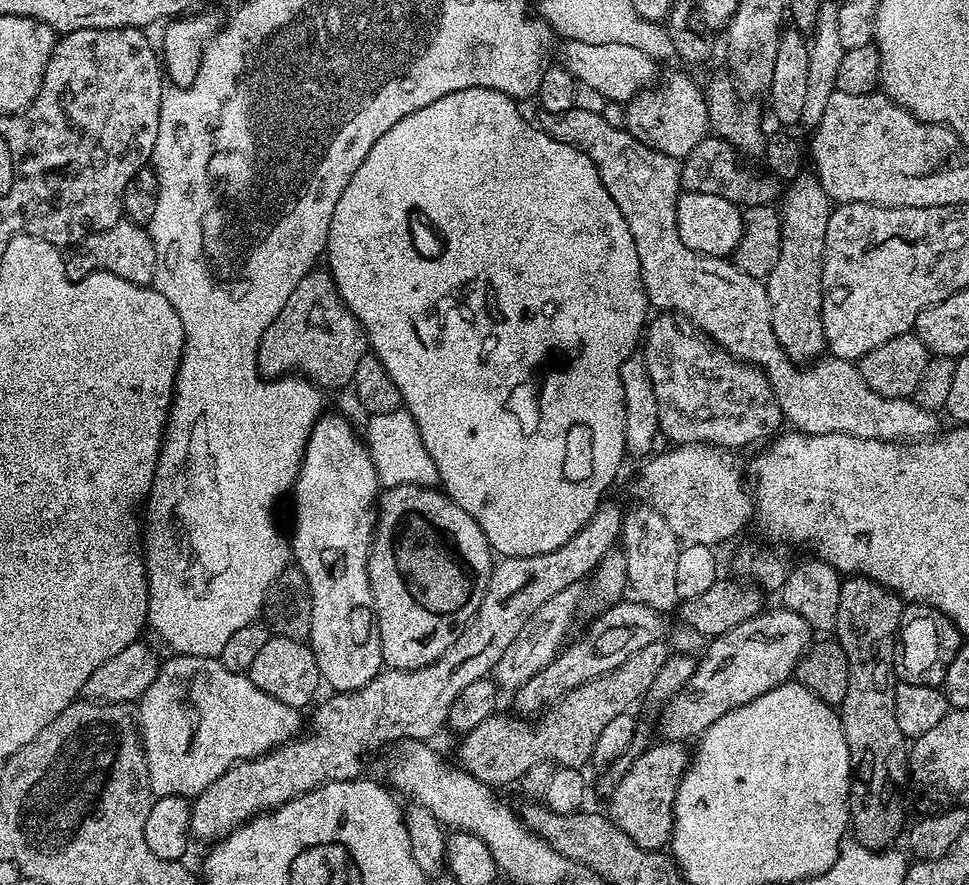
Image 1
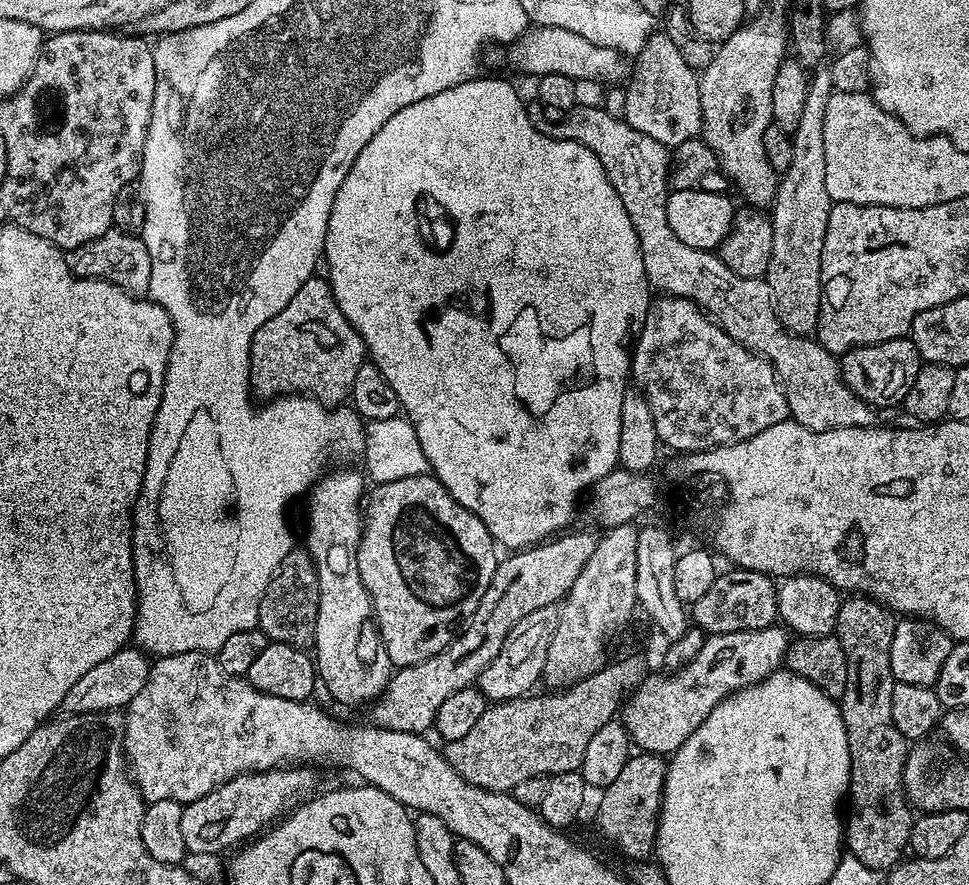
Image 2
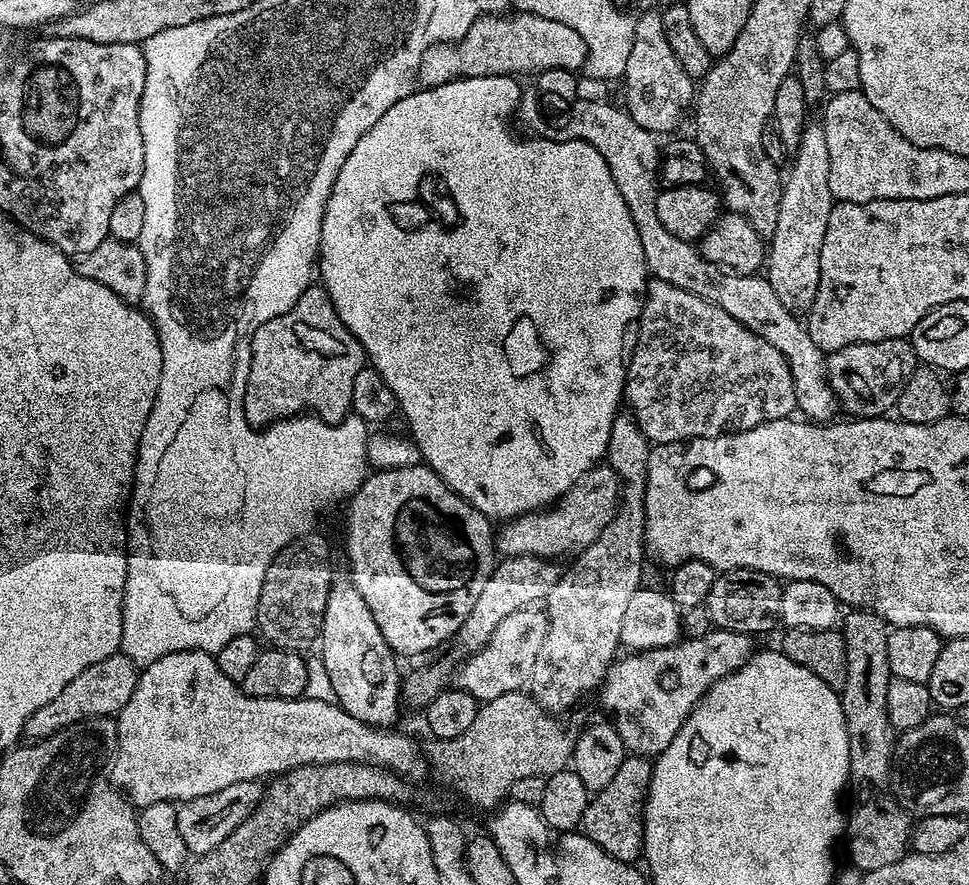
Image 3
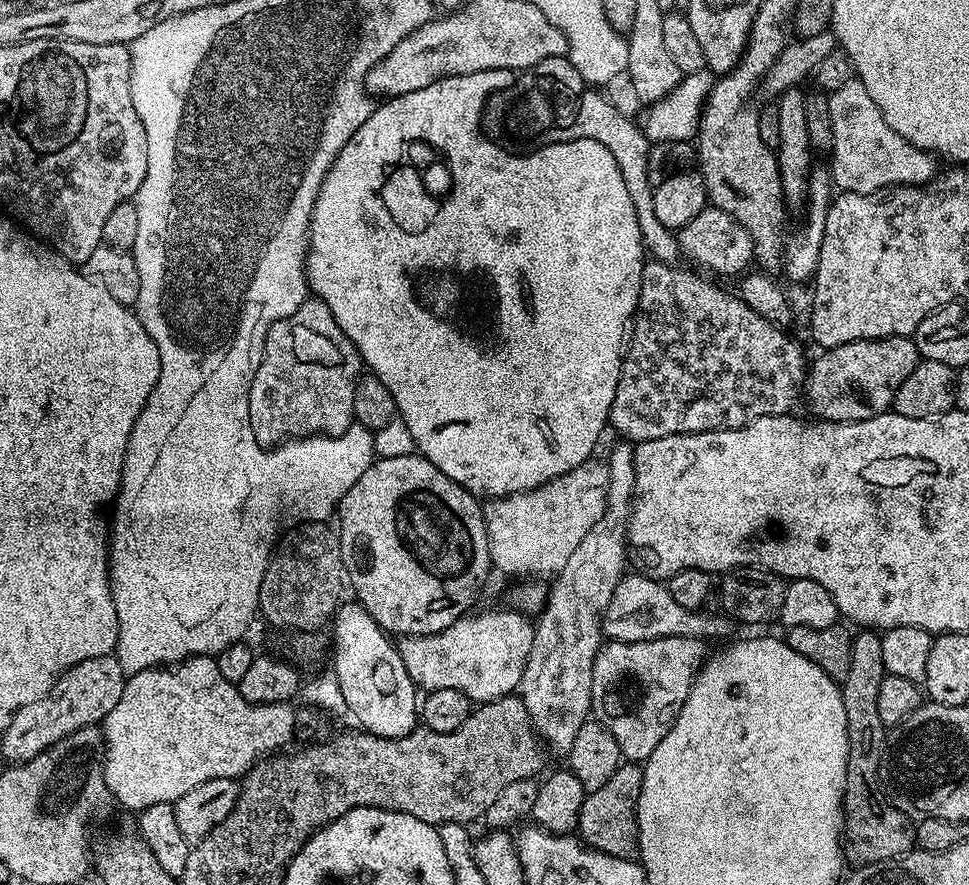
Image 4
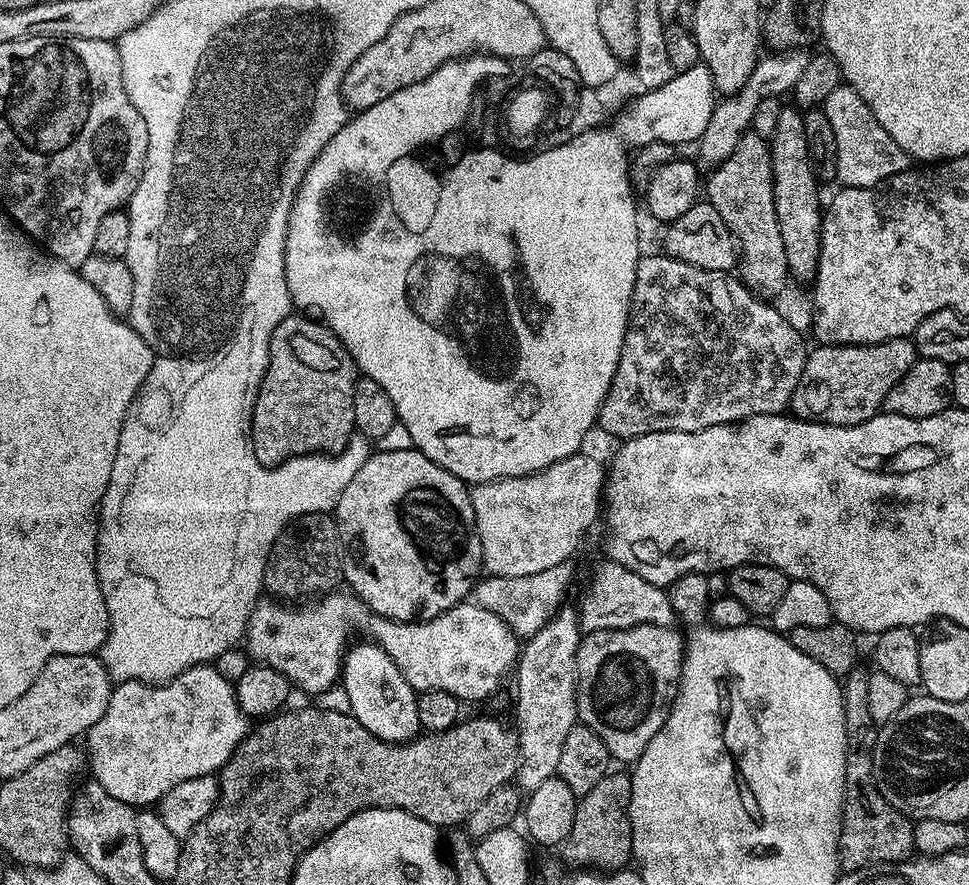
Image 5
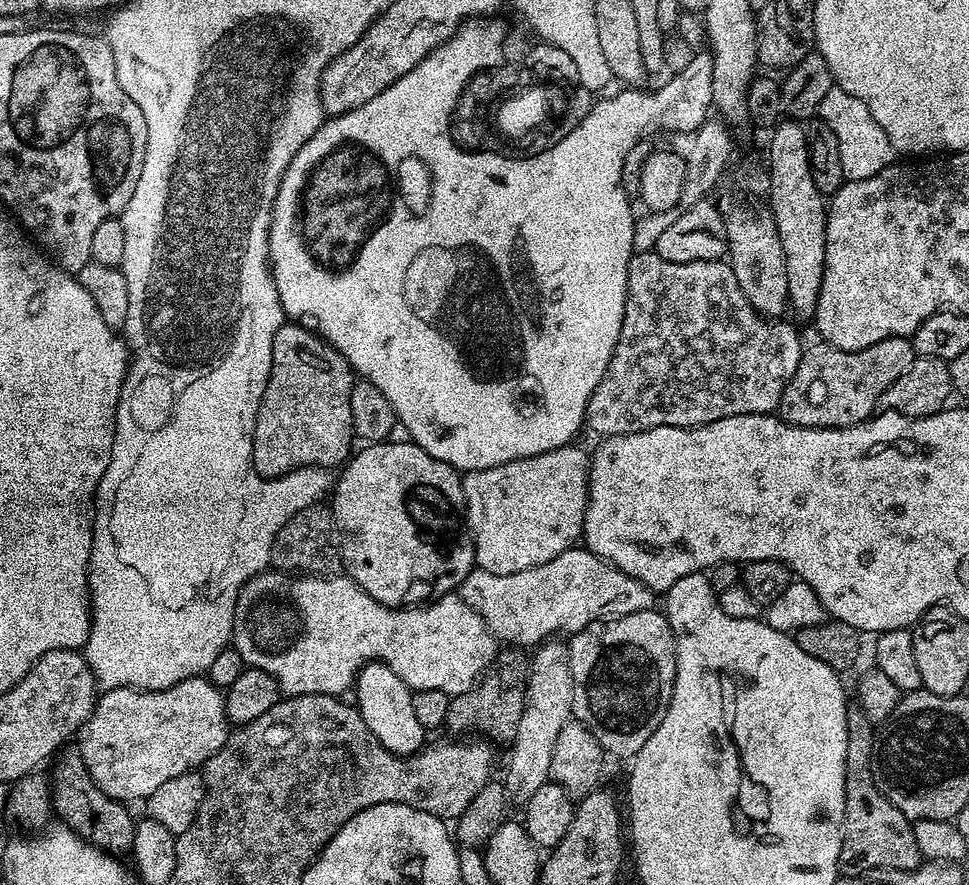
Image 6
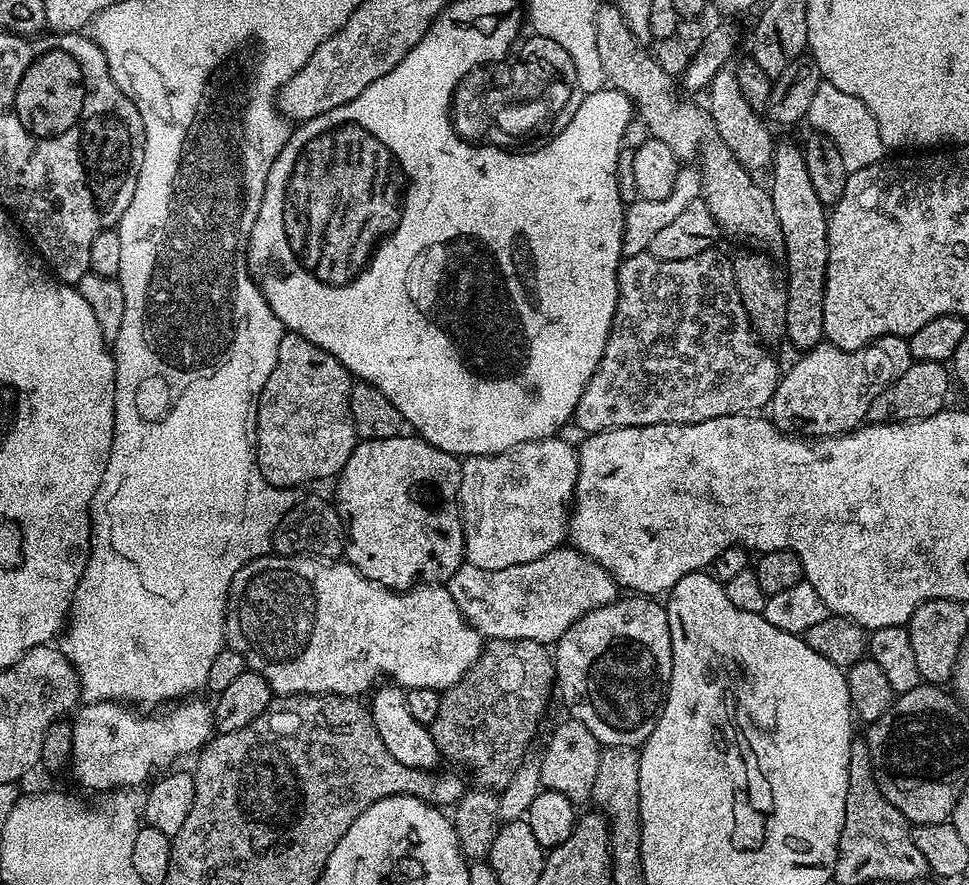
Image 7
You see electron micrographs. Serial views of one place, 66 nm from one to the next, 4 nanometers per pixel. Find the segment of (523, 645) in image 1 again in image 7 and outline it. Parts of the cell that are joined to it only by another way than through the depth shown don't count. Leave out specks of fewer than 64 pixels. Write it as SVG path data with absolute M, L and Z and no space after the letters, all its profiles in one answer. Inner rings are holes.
M275 554L250 560L242 566L242 570L238 570L238 574L234 574L234 582L230 582L228 591L224 638L227 647L242 654L245 669L266 678L273 693L280 698L360 698L381 678L387 678L405 690L443 690L452 687L468 673L485 645L480 631L469 626L454 598L450 598L447 587L426 584L411 590L393 590L366 579L347 562L329 562L315 556Z

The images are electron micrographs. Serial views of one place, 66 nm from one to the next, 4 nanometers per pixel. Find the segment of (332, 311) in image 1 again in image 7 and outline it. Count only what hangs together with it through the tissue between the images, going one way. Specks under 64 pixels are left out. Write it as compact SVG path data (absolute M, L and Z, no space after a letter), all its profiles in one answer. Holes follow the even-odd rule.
M288 332L278 346L278 362L266 378L266 386L260 391L256 402L256 465L275 488L299 489L299 484L312 484L315 480L328 480L339 476L342 466L356 449L358 437L354 430L354 418L350 414L350 394L354 377L346 371L342 362L326 350L314 346L306 338Z

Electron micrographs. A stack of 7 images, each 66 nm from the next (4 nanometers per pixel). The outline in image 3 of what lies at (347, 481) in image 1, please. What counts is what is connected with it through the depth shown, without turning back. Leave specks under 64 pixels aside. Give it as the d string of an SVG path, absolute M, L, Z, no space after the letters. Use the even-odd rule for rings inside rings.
M337 579L326 598L319 648L335 703L344 708L346 714L358 718L358 722L374 724L377 728L395 725L392 723L402 709L402 671L396 665L398 657L386 638L382 638L370 606L362 602L362 594L358 594L351 579Z

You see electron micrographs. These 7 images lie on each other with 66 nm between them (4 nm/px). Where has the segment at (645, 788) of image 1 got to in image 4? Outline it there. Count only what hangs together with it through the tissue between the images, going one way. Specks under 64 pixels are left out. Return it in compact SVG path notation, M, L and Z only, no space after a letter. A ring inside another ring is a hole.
M622 762L598 790L587 793L580 811L578 836L587 847L623 860L633 859L640 851L638 842L638 794L642 794L643 767L636 762Z

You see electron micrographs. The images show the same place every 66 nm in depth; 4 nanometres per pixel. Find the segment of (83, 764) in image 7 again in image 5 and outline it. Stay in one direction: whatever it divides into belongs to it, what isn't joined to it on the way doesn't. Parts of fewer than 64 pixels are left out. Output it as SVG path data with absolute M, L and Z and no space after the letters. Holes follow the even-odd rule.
M211 663L199 664L163 684L146 684L142 680L119 681L110 694L110 702L106 706L106 714L102 714L102 718L98 718L98 722L94 722L94 726L86 733L86 741L88 740L88 744L86 743L86 760L90 765L91 779L97 780L102 786L102 790L106 790L106 794L118 798L118 802L123 804L152 806L160 801L170 790L174 790L174 786L178 786L180 782L186 782L190 778L211 776L219 773L225 762L235 754L236 747L248 736L249 731L250 718L238 706L238 698L236 697L233 681L222 678L222 674L218 674L218 670Z

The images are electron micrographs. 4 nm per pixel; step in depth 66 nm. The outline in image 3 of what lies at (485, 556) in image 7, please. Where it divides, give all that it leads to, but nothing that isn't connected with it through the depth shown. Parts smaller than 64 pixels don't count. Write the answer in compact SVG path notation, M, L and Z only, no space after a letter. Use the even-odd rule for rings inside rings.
M607 466L591 468L574 486L566 490L555 504L534 512L513 516L499 529L494 543L505 557L537 556L540 560L555 561L556 556L575 553L596 538L618 507L620 479L614 469Z

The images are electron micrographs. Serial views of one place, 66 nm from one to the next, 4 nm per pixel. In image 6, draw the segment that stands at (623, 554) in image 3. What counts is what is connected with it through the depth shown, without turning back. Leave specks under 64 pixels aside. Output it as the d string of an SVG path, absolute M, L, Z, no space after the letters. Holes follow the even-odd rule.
M549 638L533 652L536 653L532 656L528 676L526 672L522 718L518 724L516 737L510 741L512 757L509 758L508 769L502 777L504 789L520 806L527 804L542 785L549 783L550 761L554 758L554 745L558 742L558 733L574 716L567 643L560 638Z

